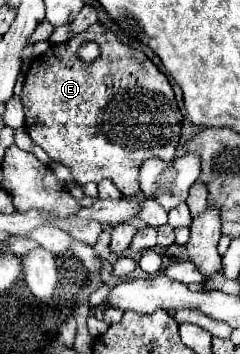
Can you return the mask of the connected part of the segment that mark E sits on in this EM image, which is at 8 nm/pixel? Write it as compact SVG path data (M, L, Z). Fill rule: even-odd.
M92 24L72 40L64 44L54 44L44 56L34 58L26 72L22 104L30 138L50 156L52 162L66 166L72 172L72 180L76 184L88 184L98 182L100 178L110 178L123 196L136 196L140 190L140 166L146 158L176 158L182 112L178 110L168 78L146 58L142 50L124 46L116 40L114 32L106 30L102 24ZM86 42L96 42L100 46L98 60L80 60L78 52Z

